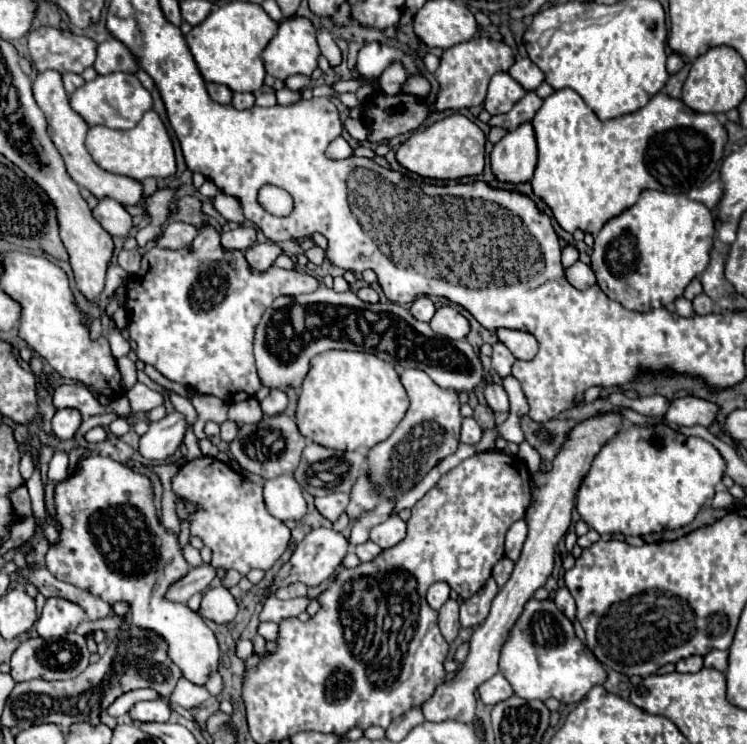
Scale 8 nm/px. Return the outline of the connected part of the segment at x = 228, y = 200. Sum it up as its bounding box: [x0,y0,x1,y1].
[213,193,243,223]

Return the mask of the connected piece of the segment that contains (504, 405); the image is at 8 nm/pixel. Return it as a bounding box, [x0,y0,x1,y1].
[485,383,509,413]

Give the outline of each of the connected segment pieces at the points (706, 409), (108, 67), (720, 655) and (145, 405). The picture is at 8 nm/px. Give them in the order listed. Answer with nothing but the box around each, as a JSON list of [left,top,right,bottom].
[[665,397,721,427],[93,37,139,75],[705,651,727,673],[129,383,163,413]]

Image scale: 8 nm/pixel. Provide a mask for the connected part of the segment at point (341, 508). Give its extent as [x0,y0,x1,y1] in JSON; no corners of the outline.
[315,493,349,523]

